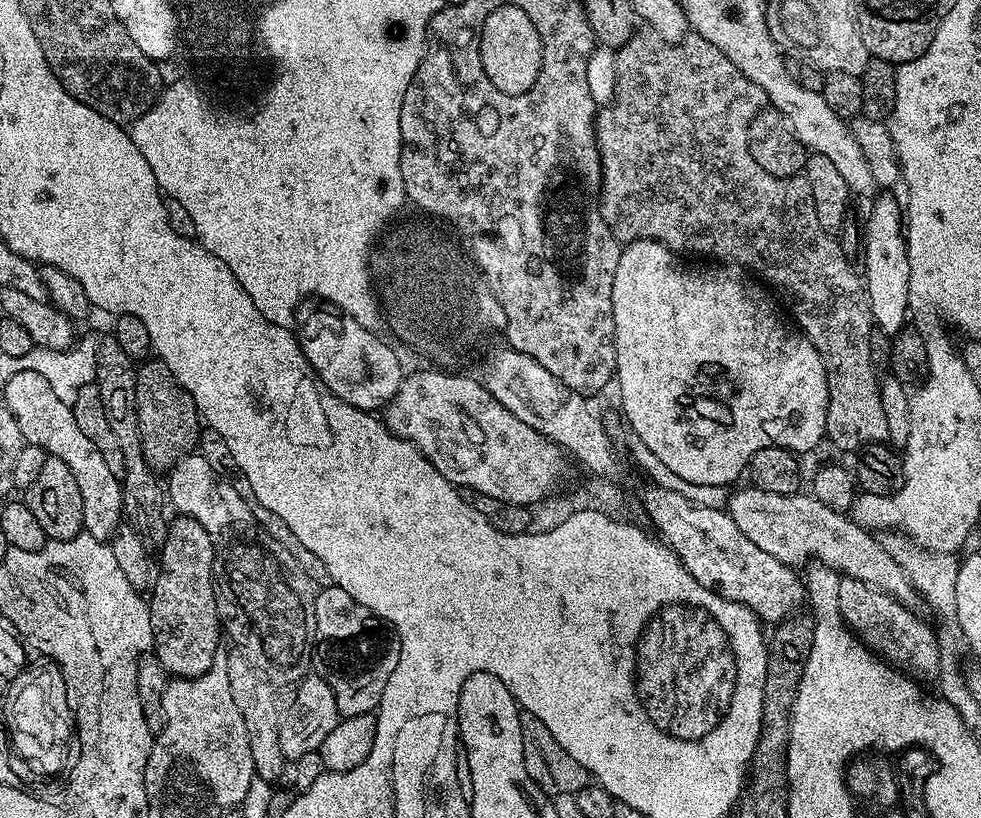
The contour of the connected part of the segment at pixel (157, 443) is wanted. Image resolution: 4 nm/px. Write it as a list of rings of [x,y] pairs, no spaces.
[[[148,358],[136,370],[136,413],[138,414],[138,434],[142,442],[142,454],[146,458],[146,466],[150,466],[157,474],[167,474],[183,456],[197,451],[196,443],[200,440],[202,421],[200,412],[194,406],[194,398],[170,374],[170,366],[166,366],[159,358]]]

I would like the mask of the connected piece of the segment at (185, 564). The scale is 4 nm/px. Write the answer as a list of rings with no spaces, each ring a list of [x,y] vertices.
[[[177,515],[168,525],[168,533],[164,539],[164,547],[159,549],[158,564],[164,567],[164,572],[157,571],[154,583],[147,597],[148,613],[152,623],[152,643],[154,654],[160,660],[165,672],[172,678],[191,678],[206,674],[214,662],[214,653],[221,647],[222,625],[216,609],[216,585],[212,582],[214,558],[217,545],[212,544],[213,533],[208,532],[194,518]]]

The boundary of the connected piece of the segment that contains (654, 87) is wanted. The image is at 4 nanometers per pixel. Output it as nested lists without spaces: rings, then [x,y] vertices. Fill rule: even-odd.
[[[638,30],[623,46],[615,49],[615,53],[615,96],[599,109],[595,123],[596,143],[600,150],[602,165],[602,187],[598,193],[598,211],[607,222],[613,236],[620,242],[656,240],[677,254],[693,252],[696,256],[713,256],[713,261],[731,262],[749,273],[763,278],[773,289],[781,288],[792,299],[793,317],[791,316],[791,319],[794,321],[795,327],[803,332],[807,340],[814,342],[814,350],[818,350],[828,371],[828,409],[826,410],[826,430],[824,431],[827,443],[832,443],[834,447],[841,448],[844,452],[854,451],[853,453],[855,453],[865,444],[887,441],[886,410],[882,408],[878,371],[870,362],[870,334],[874,327],[872,307],[868,301],[868,289],[861,273],[853,268],[852,263],[846,258],[846,254],[842,254],[839,239],[833,233],[822,230],[822,225],[818,223],[818,213],[814,210],[814,194],[810,194],[808,179],[803,174],[790,178],[774,178],[770,174],[766,174],[766,170],[762,170],[762,166],[758,166],[758,162],[754,162],[754,158],[750,158],[748,131],[750,122],[754,122],[754,118],[766,106],[764,91],[758,86],[754,86],[754,82],[750,82],[750,78],[746,78],[746,74],[742,74],[742,70],[738,70],[738,66],[734,66],[734,62],[730,62],[730,58],[726,58],[726,54],[722,54],[722,50],[718,50],[718,46],[706,42],[706,38],[695,34],[689,34],[683,40],[673,42],[662,39],[657,32]]]

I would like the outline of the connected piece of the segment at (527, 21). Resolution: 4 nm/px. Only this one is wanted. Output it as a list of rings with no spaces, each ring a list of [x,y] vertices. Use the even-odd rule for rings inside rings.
[[[484,12],[484,24],[480,24],[480,32],[484,32],[484,36],[480,36],[480,48],[476,48],[476,59],[480,60],[480,68],[489,75],[490,82],[502,94],[524,94],[538,78],[538,70],[542,64],[544,36],[540,36],[536,20],[532,20],[528,12]],[[492,32],[500,32],[500,36],[492,36]],[[492,40],[500,40],[500,44],[492,44]]]

